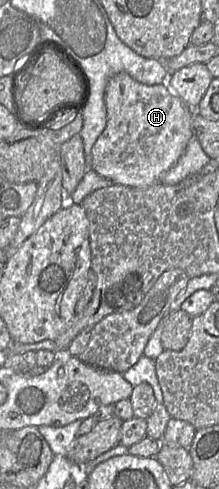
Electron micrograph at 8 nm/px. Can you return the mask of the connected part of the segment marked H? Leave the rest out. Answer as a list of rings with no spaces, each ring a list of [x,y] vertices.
[[[126,72],[110,78],[105,90],[107,123],[92,148],[90,168],[114,184],[148,187],[183,154],[193,135],[195,108],[185,103],[167,82],[143,84]]]

